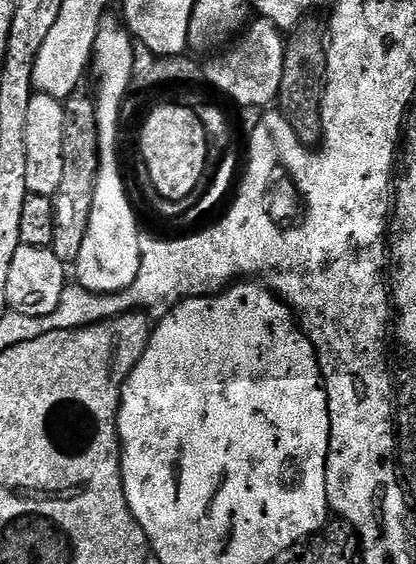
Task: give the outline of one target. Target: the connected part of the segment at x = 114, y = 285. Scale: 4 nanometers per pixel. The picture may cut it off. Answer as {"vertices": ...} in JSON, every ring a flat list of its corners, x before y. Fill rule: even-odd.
{"vertices":[[105,19,98,30,92,50,91,75,96,75,94,99,96,121,100,131,100,165,94,190,94,202,90,210,90,226,86,226,86,238,74,265,75,283,100,296,109,296,126,290,138,278,140,265,140,238,142,229,136,221,124,176,120,173,120,160,116,157,116,135,120,132,120,111,128,96,128,87,134,84,137,45,134,37,119,19],[133,44,133,45,132,45],[136,68,136,69,135,69],[132,71,133,76,132,76]]}

